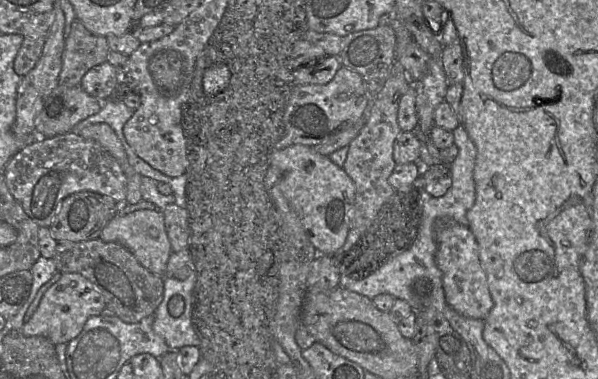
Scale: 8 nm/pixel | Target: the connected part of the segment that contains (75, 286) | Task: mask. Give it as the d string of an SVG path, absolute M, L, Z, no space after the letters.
M76 272L62 273L60 279L55 282L42 297L36 311L21 328L25 336L42 336L51 341L54 345L68 343L82 331L87 319L91 316L102 314L105 308L105 300L100 290L86 277Z

